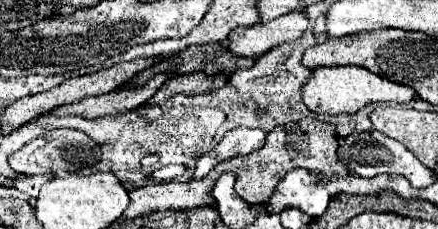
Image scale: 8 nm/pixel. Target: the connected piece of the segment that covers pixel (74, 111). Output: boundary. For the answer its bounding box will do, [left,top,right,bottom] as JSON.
[47,75,171,121]

